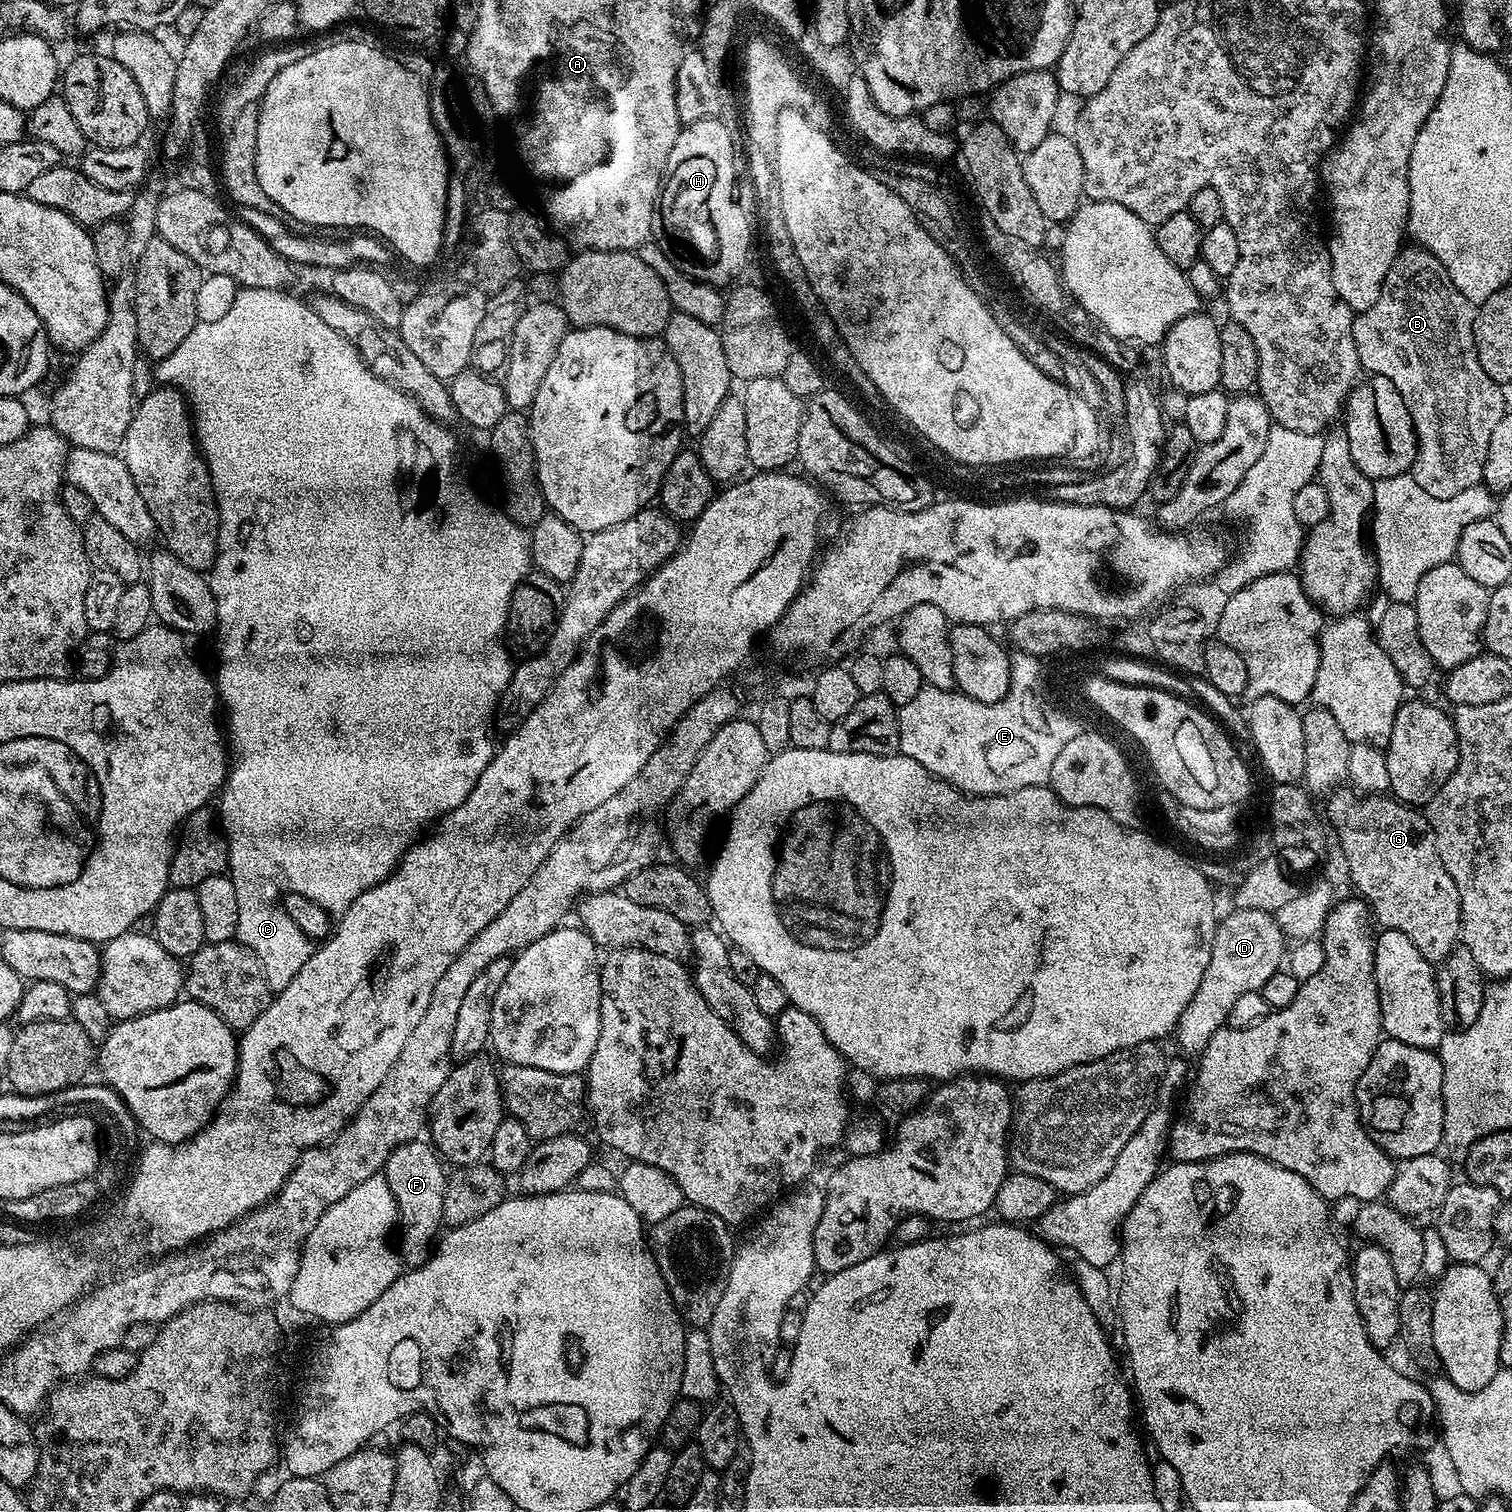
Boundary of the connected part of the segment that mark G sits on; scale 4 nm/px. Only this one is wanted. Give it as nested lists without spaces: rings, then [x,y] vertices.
[[[1341,786],[1327,797],[1328,820],[1340,843],[1346,875],[1366,901],[1381,929],[1402,930],[1426,959],[1444,960],[1457,947],[1460,899],[1454,878],[1442,866],[1427,815],[1388,794],[1361,794]]]

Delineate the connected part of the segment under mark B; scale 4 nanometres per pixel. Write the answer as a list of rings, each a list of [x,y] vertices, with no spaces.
[[[1419,246],[1401,247],[1390,266],[1390,274],[1382,282],[1382,294],[1370,310],[1359,313],[1353,319],[1354,346],[1358,350],[1361,369],[1372,376],[1392,380],[1409,408],[1413,428],[1417,434],[1417,456],[1410,475],[1430,498],[1454,498],[1462,490],[1481,483],[1490,450],[1490,434],[1494,426],[1506,415],[1505,389],[1495,384],[1482,370],[1478,362],[1478,350],[1474,346],[1474,322],[1477,305],[1472,304],[1450,282],[1446,266]]]

